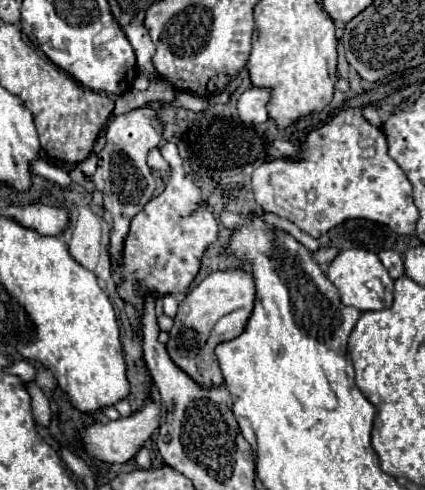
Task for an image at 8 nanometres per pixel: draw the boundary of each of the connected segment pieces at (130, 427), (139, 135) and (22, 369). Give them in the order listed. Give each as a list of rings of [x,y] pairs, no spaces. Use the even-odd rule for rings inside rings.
[[[148,403],[138,415],[122,417],[118,421],[96,421],[94,425],[86,427],[82,433],[82,439],[86,443],[86,449],[92,457],[106,461],[106,463],[128,463],[130,459],[136,457],[136,453],[146,445],[150,435],[156,431],[160,421],[160,409],[156,403]]]
[[[150,105],[114,117],[114,121],[106,129],[106,147],[98,153],[98,169],[94,173],[94,185],[96,189],[102,191],[104,207],[112,213],[114,219],[114,227],[110,233],[112,257],[120,257],[122,241],[128,233],[132,217],[144,209],[144,205],[152,197],[152,191],[156,189],[156,177],[150,171],[146,159],[150,149],[158,147],[162,129],[156,129],[152,121],[154,121],[154,109]]]
[[[14,361],[14,365],[8,371],[14,373],[14,375],[18,375],[20,379],[24,379],[28,383],[30,381],[36,381],[36,375],[38,375],[36,367],[32,363],[28,363],[28,361]]]

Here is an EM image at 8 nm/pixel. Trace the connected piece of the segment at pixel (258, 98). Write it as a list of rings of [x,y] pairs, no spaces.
[[[252,87],[252,89],[244,91],[238,99],[240,119],[244,119],[248,123],[268,121],[268,103],[270,103],[270,89]]]

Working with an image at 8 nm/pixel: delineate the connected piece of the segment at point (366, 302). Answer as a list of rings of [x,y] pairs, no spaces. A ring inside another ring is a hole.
[[[364,249],[340,251],[336,255],[336,259],[330,263],[328,279],[338,289],[342,303],[356,307],[358,311],[378,311],[378,309],[388,308],[392,305],[394,281],[390,279],[388,271],[384,269],[384,265],[382,265],[382,261],[378,259],[376,253],[370,253],[370,251],[364,251]]]

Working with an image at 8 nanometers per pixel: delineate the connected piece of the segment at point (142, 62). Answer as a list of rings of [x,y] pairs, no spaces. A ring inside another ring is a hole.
[[[130,23],[126,27],[126,37],[128,37],[128,41],[130,41],[130,45],[132,45],[134,53],[136,53],[136,61],[138,61],[140,73],[144,73],[150,79],[154,79],[156,77],[156,71],[154,71],[152,61],[150,61],[152,55],[154,55],[154,43],[150,41],[148,31],[144,29],[144,25]]]

